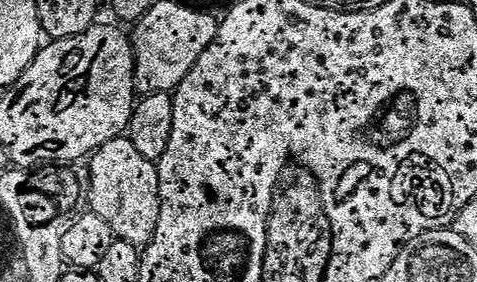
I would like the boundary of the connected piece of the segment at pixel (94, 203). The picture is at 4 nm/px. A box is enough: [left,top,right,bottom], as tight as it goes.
[87,136,159,248]

